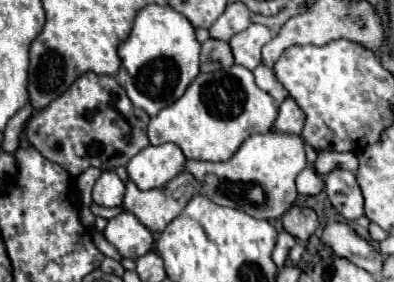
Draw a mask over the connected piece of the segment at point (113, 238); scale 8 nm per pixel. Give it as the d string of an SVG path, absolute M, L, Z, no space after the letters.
M126 210L108 220L104 236L110 244L118 248L122 258L132 258L132 260L150 252L154 244L152 232L132 212Z

